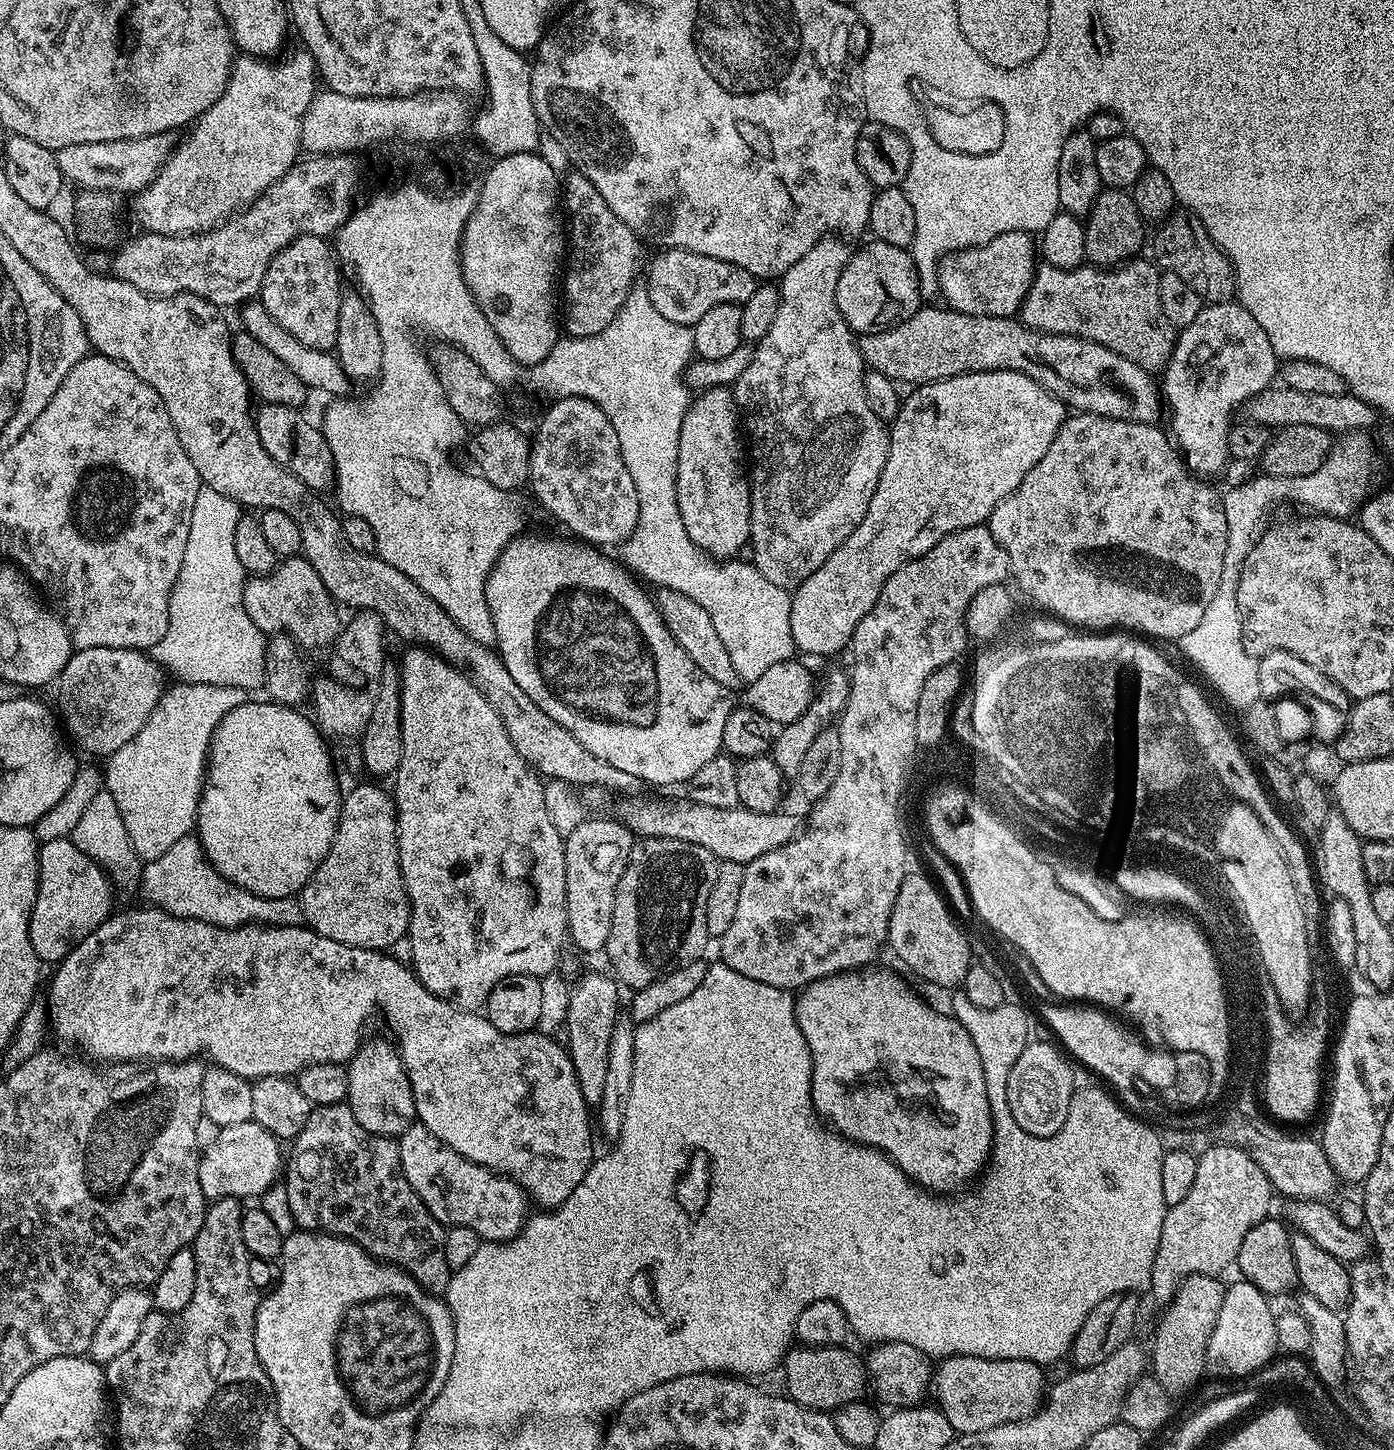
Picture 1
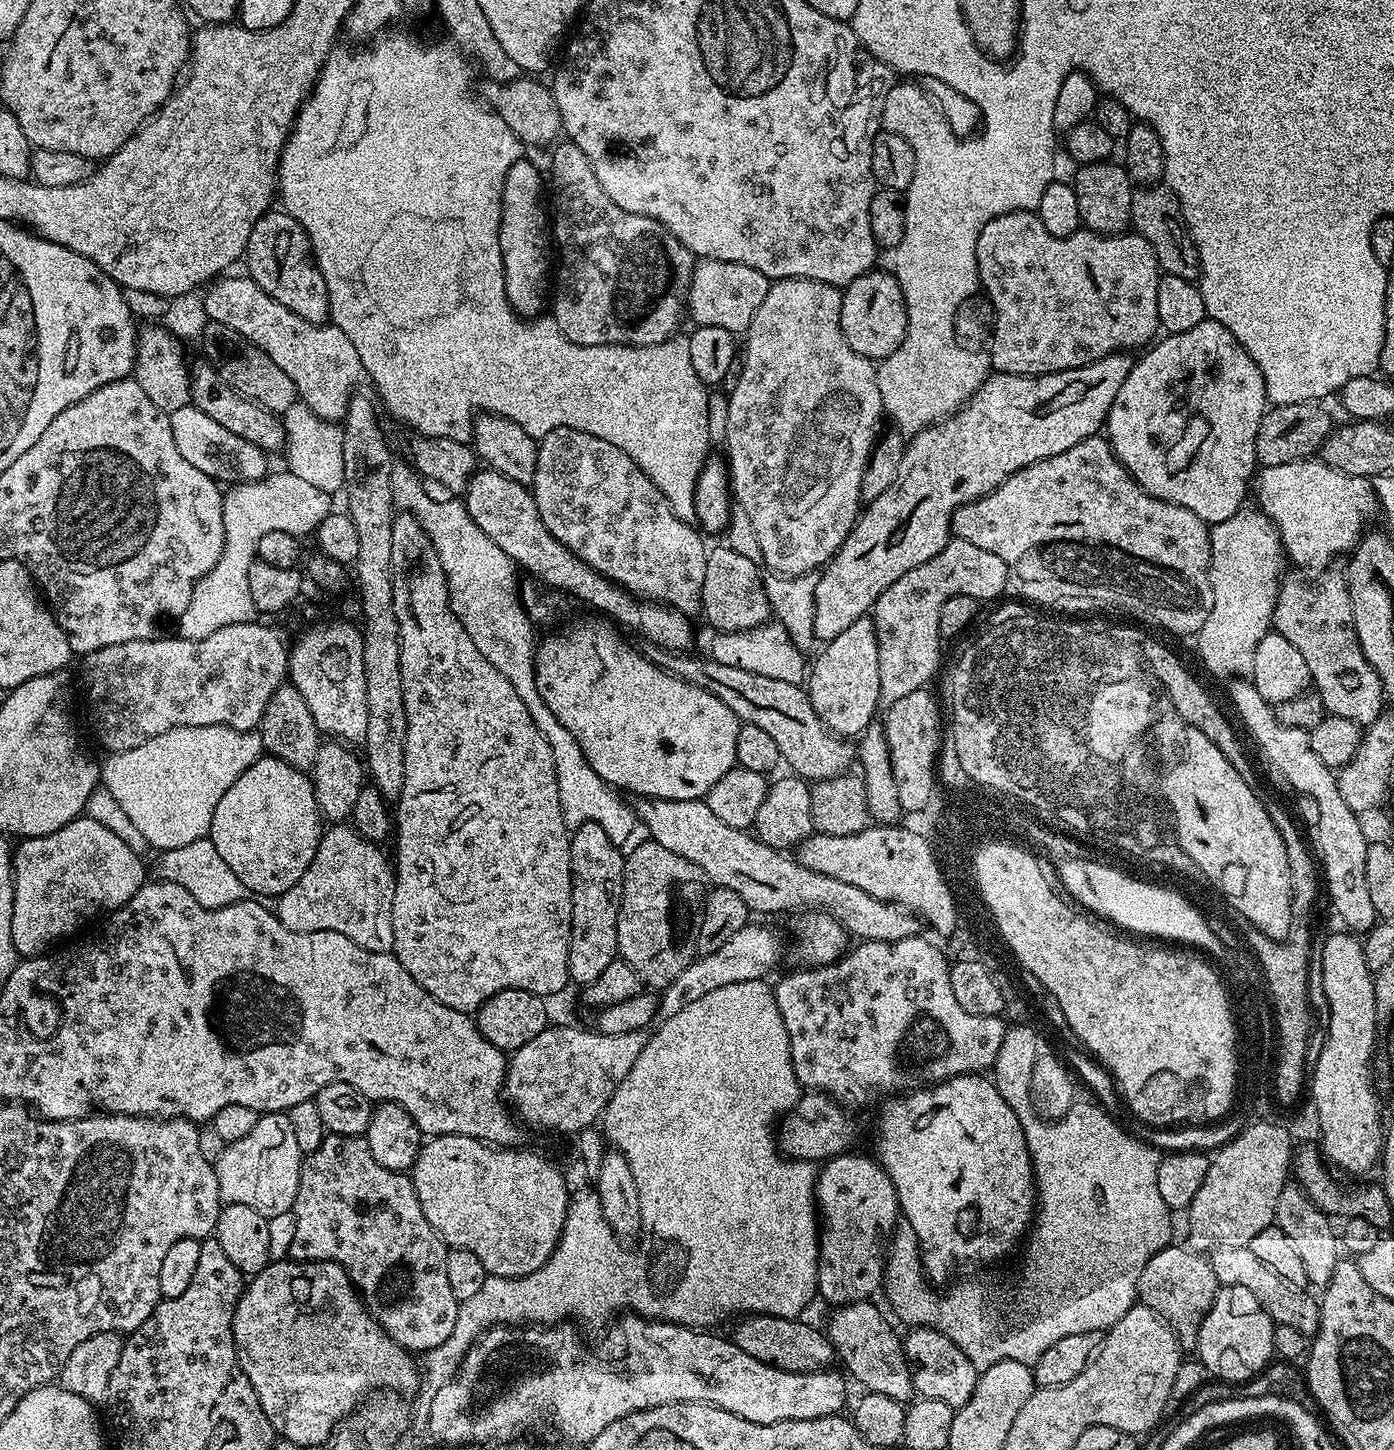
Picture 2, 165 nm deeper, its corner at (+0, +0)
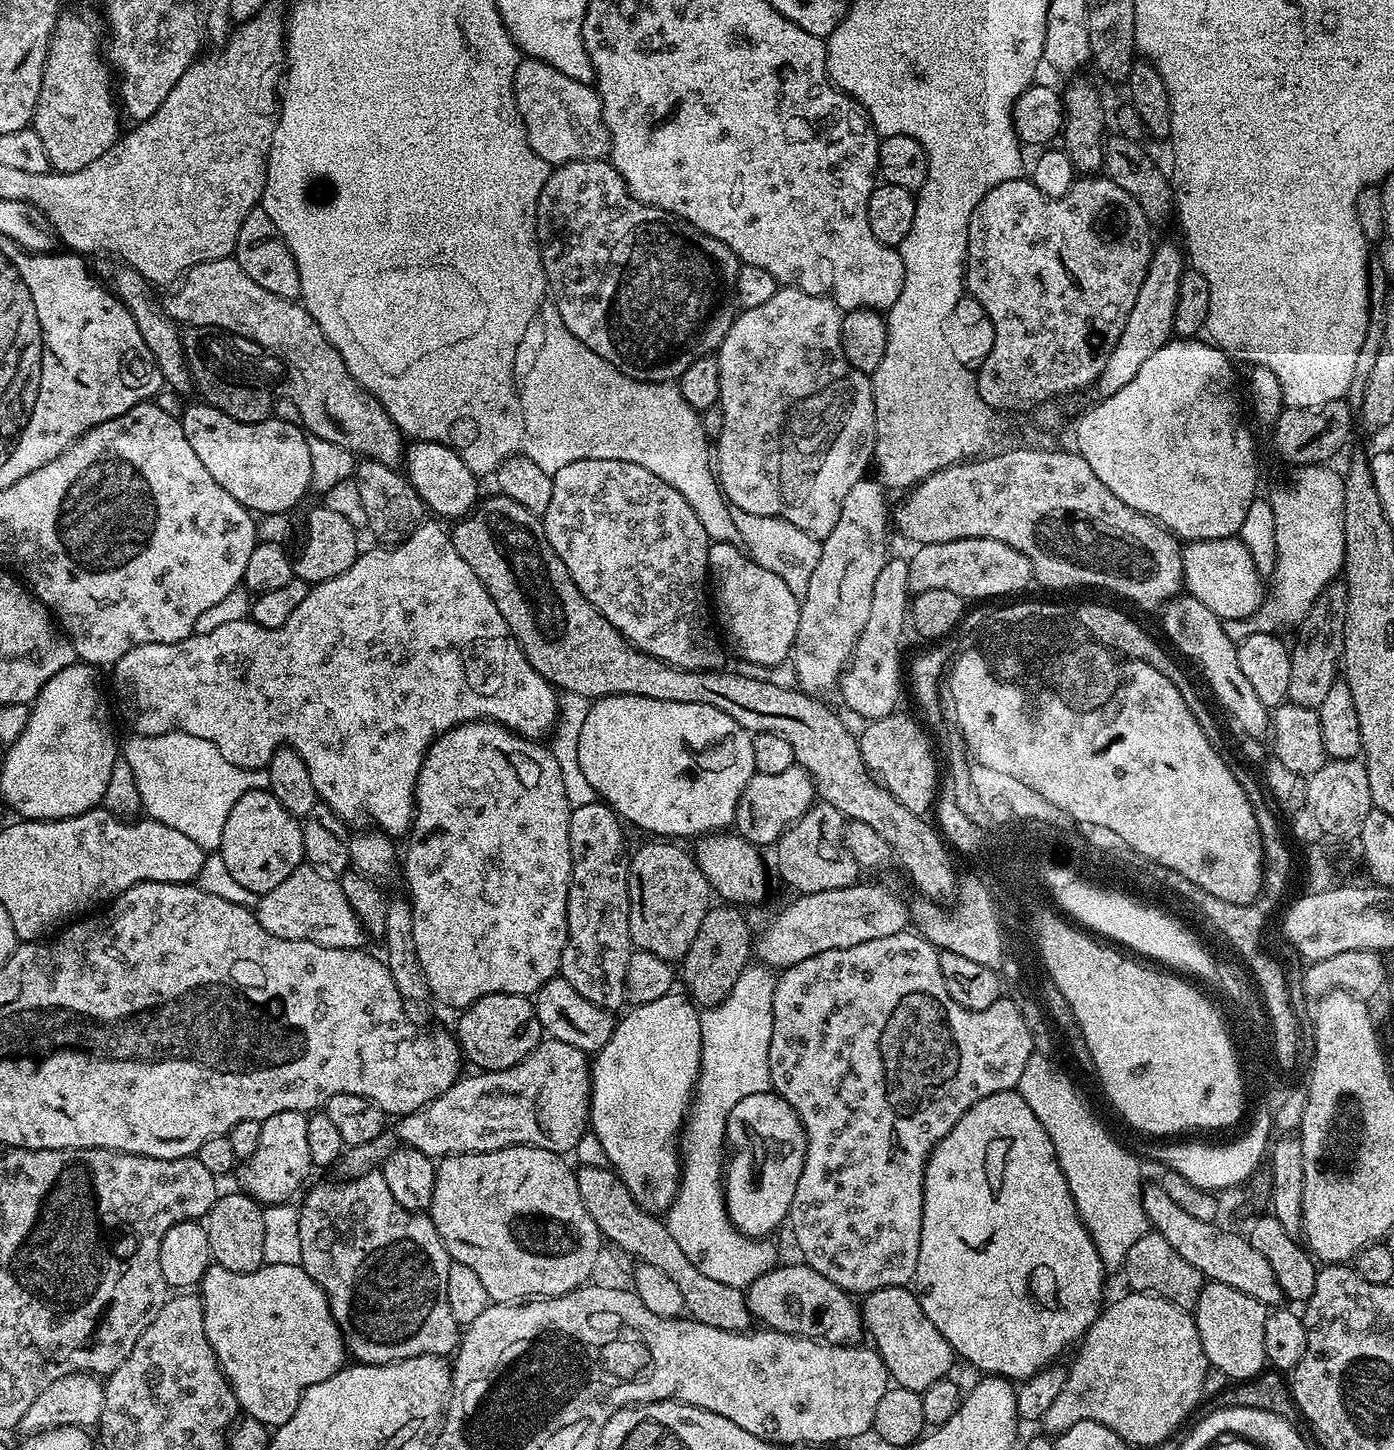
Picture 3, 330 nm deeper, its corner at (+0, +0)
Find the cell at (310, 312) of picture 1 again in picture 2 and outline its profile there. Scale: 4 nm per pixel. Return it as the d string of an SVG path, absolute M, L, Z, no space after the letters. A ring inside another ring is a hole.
M269 210L258 222L254 222L254 230L250 230L248 239L247 275L251 276L274 302L286 306L286 310L294 310L298 318L306 318L306 322L323 324L329 319L328 291L326 278L318 270L316 260L312 256L310 238L306 230L290 214L283 210Z

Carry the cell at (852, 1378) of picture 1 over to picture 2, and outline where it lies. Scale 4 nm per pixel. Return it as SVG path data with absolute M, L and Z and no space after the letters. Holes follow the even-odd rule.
M748 1314L736 1322L730 1333L732 1343L738 1346L738 1350L746 1350L750 1358L758 1358L758 1362L773 1364L787 1372L822 1372L834 1360L834 1349L827 1335L807 1324L804 1318Z

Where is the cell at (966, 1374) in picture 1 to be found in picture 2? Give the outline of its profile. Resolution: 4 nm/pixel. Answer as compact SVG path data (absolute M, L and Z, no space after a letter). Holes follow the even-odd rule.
M913 1327L909 1336L903 1337L904 1353L908 1359L908 1369L912 1372L913 1389L925 1400L941 1400L953 1410L970 1402L978 1375L977 1365L970 1362L966 1354L946 1334L933 1328Z

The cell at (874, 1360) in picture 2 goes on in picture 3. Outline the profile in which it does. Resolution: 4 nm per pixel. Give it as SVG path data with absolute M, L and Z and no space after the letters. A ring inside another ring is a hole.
M797 1262L797 1264L782 1264L783 1263L779 1266L774 1266L768 1272L764 1272L753 1284L748 1285L746 1289L746 1299L748 1301L749 1311L752 1313L753 1317L755 1317L759 1323L760 1320L764 1323L761 1325L767 1326L769 1329L777 1332L785 1332L791 1336L810 1336L814 1340L823 1340L825 1344L860 1344L862 1340L860 1335L865 1335L866 1332L861 1305L857 1303L857 1301L855 1304L855 1302L852 1301L855 1299L853 1299L849 1293L845 1292L843 1288L839 1288L834 1282L830 1282L830 1278L822 1278L822 1274L818 1274L818 1270L814 1270L810 1265L803 1262Z

